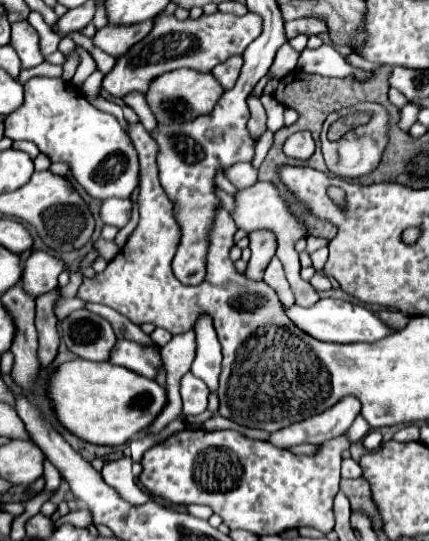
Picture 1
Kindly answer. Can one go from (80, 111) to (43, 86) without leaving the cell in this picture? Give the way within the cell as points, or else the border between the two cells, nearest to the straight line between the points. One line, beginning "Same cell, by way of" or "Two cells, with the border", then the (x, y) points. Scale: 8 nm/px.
Same cell, by way of (60, 104)

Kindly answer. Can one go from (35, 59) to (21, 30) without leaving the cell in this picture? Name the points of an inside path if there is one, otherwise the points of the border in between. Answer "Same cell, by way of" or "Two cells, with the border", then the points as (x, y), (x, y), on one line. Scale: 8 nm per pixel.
Same cell, by way of (30, 51)

